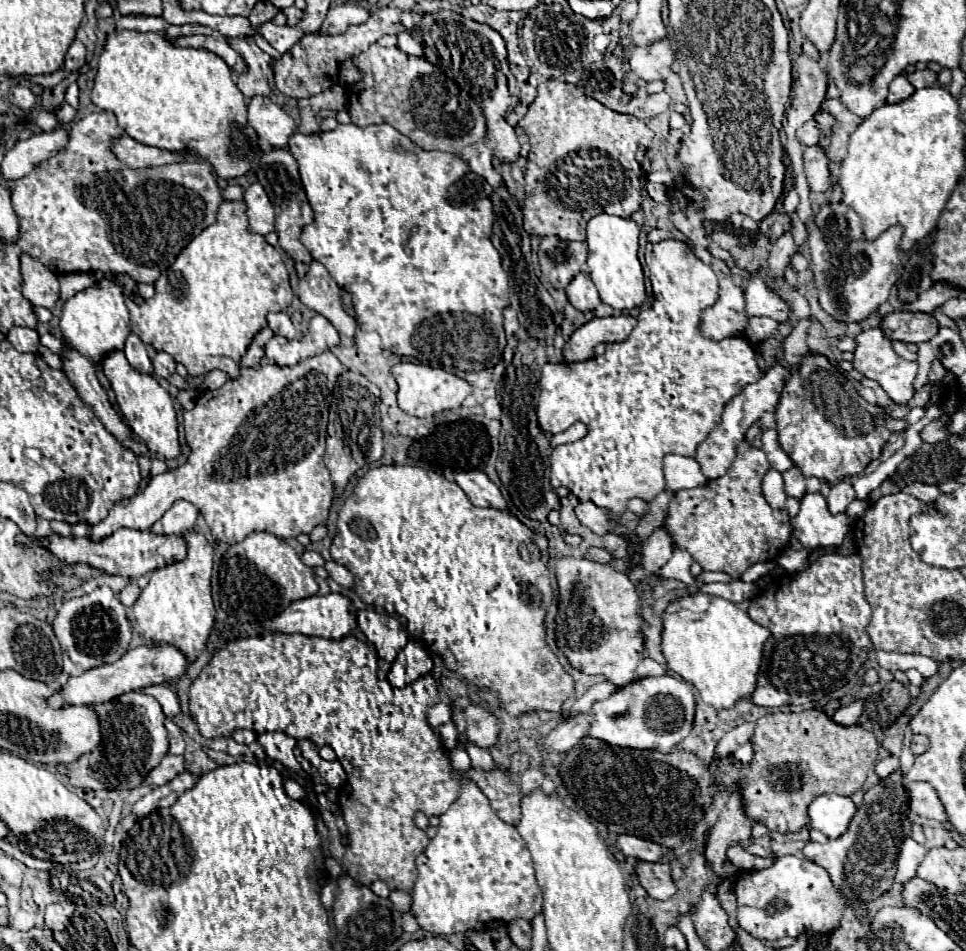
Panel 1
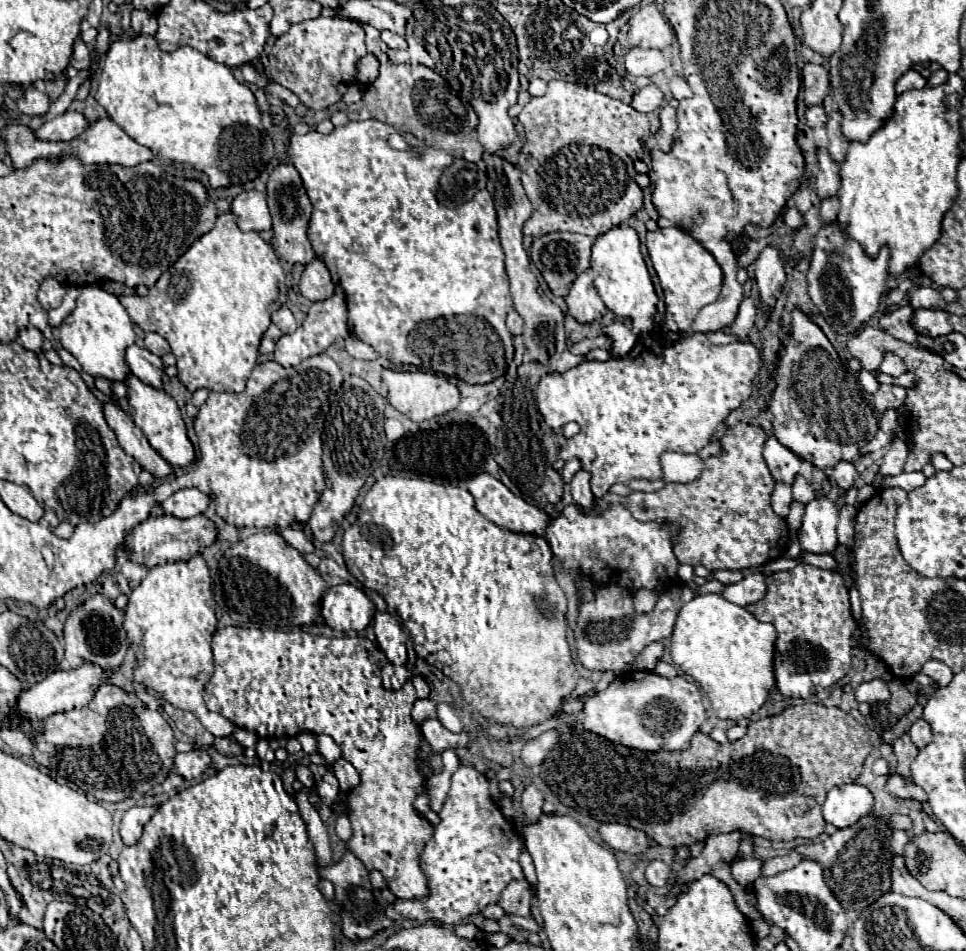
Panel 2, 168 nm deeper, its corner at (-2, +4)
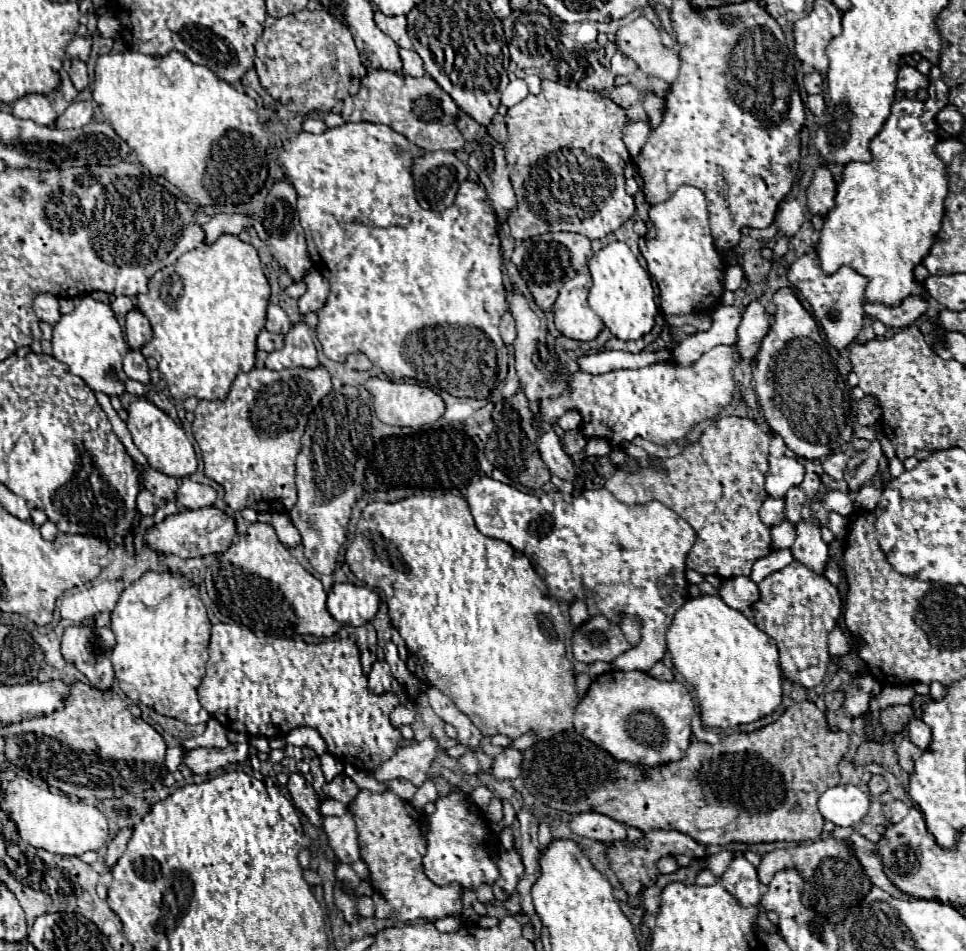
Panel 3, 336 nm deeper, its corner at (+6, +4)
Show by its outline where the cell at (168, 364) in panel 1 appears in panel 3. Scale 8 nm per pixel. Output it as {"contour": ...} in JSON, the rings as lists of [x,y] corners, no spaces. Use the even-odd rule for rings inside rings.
{"contour":[[[131,309],[127,313],[125,321],[125,333],[127,333],[127,343],[131,349],[139,349],[151,341],[151,325],[145,315],[141,315],[137,309]]]}

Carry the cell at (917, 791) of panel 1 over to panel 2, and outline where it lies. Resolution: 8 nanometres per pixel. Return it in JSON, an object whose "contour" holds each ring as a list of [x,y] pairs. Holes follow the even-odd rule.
{"contour":[[[889,775],[887,783],[885,783],[885,791],[893,797],[899,797],[899,799],[915,799],[915,801],[927,801],[927,795],[921,787],[917,787],[913,781],[909,779],[903,779],[899,775]]]}

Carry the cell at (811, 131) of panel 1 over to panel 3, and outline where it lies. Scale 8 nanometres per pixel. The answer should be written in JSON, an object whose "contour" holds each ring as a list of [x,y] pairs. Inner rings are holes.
{"contour":[[[811,95],[811,97],[807,99],[807,107],[809,107],[809,111],[811,111],[815,117],[821,117],[823,111],[825,111],[825,101],[823,101],[821,95]]]}

